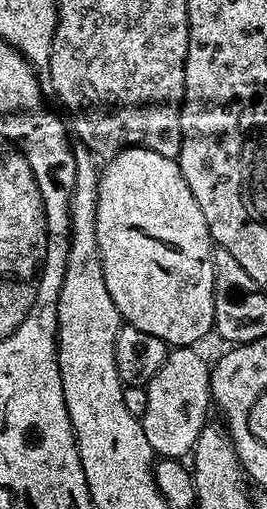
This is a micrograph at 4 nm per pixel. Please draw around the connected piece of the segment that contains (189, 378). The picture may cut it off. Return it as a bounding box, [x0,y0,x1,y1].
[140,347,212,458]

